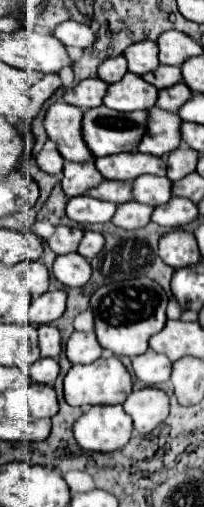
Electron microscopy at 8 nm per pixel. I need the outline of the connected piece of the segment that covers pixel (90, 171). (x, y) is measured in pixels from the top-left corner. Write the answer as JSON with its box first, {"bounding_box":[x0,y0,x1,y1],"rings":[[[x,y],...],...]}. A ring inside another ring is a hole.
{"bounding_box":[62,162,102,198],"rings":[[[66,162],[62,190],[68,198],[86,194],[86,190],[98,186],[102,182],[102,174],[96,170],[94,162]]]}

